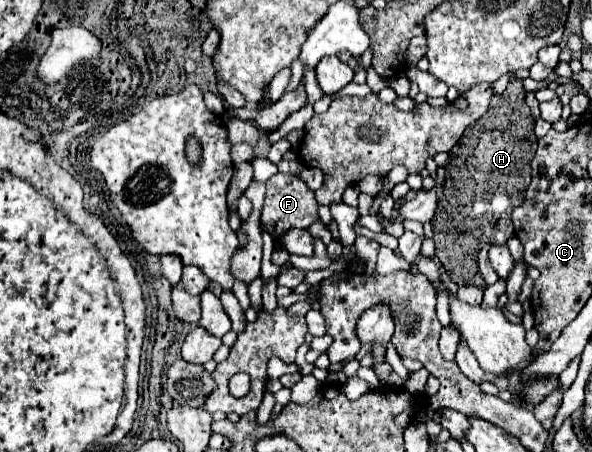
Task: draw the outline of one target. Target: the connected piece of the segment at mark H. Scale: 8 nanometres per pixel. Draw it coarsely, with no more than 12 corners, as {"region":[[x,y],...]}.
{"region":[[520,80],[450,150],[432,220],[456,284],[514,236],[536,152]]}

